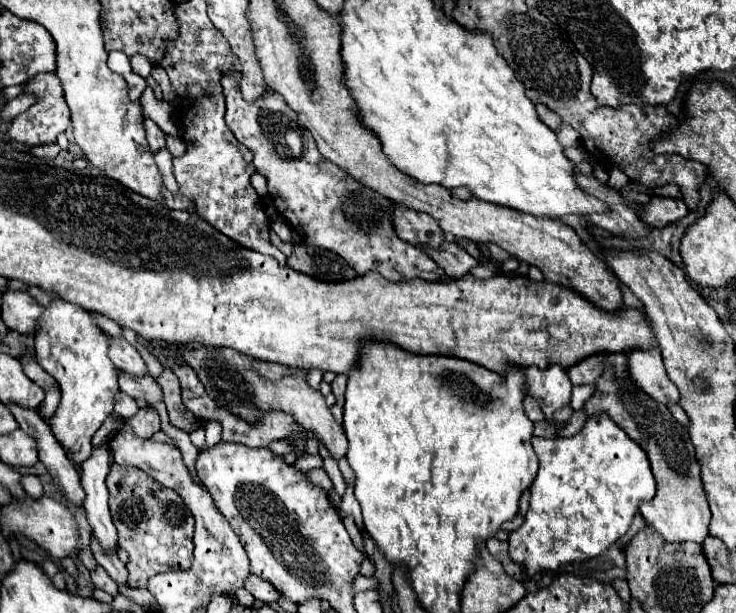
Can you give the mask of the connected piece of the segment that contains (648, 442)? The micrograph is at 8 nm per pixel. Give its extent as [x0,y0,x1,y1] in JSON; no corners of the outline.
[567,353,711,545]

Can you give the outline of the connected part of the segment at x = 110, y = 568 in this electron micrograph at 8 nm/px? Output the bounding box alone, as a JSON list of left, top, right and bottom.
[91,539,127,585]

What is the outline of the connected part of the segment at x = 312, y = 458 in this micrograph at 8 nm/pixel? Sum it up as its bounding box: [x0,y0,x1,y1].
[294,455,321,471]

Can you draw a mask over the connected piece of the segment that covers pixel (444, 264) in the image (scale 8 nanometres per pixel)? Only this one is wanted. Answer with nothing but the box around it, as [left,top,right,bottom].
[425,241,479,277]

